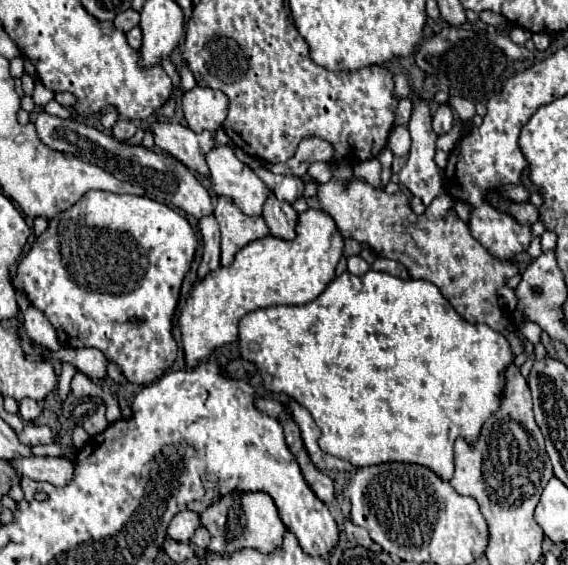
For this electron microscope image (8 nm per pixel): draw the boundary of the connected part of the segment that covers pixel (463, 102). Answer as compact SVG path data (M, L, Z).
M459 95L451 97L451 99L449 99L449 105L453 105L453 109L459 113L459 117L461 117L463 121L467 121L467 119L471 119L471 117L475 115L475 105L473 105L469 99L463 99L463 97L459 97Z

